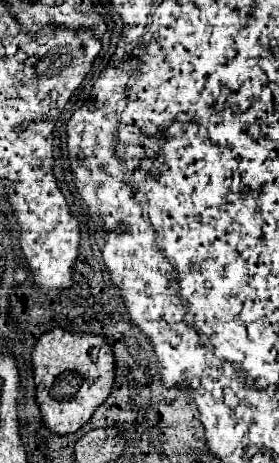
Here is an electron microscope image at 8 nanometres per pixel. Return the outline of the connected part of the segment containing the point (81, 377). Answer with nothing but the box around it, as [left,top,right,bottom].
[33,329,115,435]

